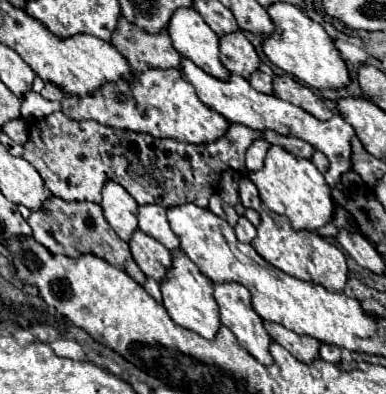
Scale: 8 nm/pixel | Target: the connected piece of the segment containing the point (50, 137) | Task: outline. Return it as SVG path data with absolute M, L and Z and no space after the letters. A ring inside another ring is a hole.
M62 111L44 117L32 127L24 143L24 159L36 167L46 187L64 201L92 201L100 203L100 191L106 181L118 181L138 205L156 203L164 209L194 203L206 207L208 199L220 183L220 175L228 169L242 173L246 149L256 141L266 139L296 157L312 159L314 147L294 137L282 137L274 131L256 131L244 125L230 125L224 137L208 145L188 145L176 139L154 139L146 133L114 129L96 121L74 121ZM216 167L216 185L214 185Z

